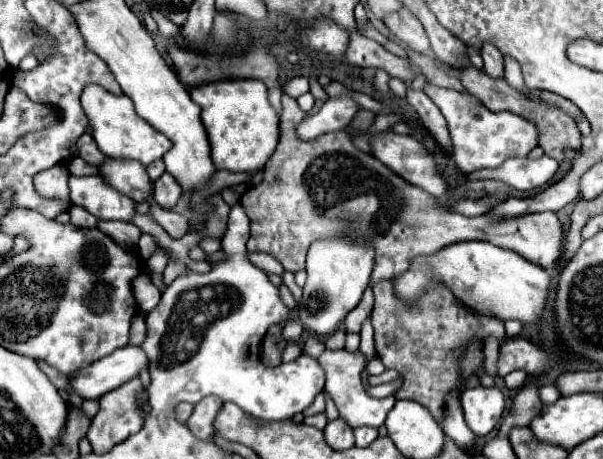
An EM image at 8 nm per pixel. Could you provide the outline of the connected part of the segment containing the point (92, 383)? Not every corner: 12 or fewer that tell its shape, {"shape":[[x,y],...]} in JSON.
{"shape":[[127,345],[69,381],[83,399],[99,399],[139,377],[149,361]]}

